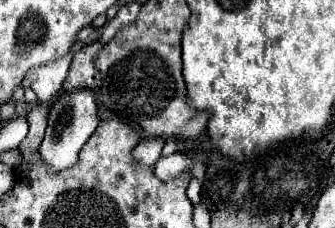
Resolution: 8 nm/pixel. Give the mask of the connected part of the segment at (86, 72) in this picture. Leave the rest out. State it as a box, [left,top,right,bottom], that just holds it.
[59,40,102,94]

